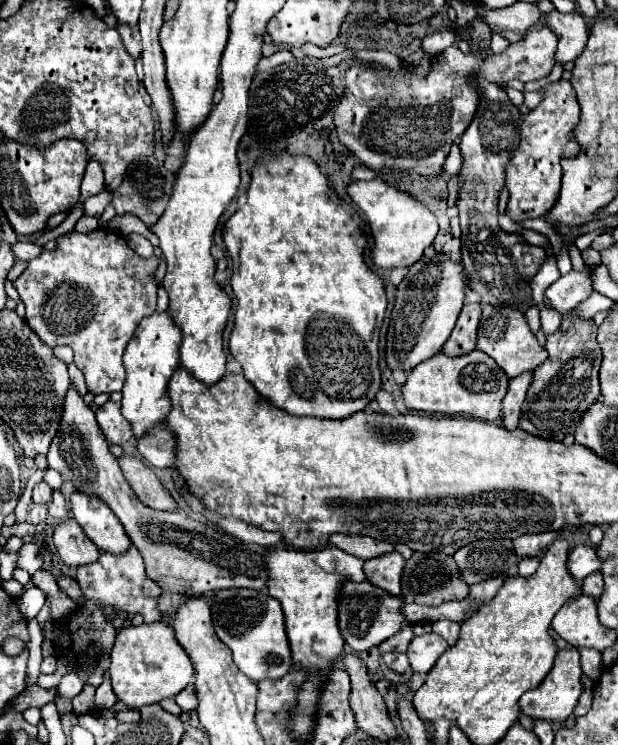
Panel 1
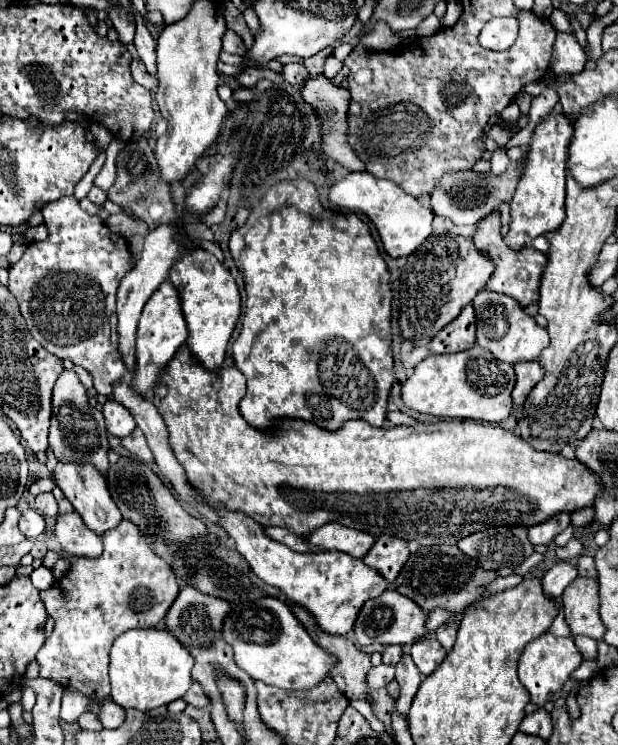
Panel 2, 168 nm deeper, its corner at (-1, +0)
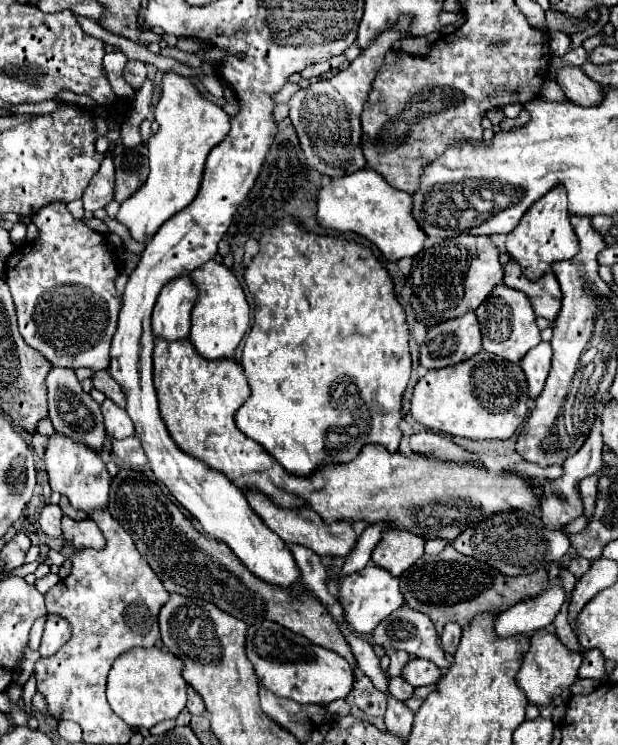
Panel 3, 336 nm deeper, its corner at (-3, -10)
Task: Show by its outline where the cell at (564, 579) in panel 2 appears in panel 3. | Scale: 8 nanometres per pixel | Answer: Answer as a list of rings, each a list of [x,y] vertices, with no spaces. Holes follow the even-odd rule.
[[[551,587],[543,595],[517,603],[515,607],[509,607],[505,613],[501,613],[493,625],[493,631],[501,639],[511,635],[531,635],[529,631],[553,623],[563,601],[565,601],[563,587]]]

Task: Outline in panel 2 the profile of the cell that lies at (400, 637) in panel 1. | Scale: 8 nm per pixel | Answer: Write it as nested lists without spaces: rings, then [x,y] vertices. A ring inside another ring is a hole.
[[[387,645],[383,651],[383,663],[395,663],[401,661],[401,653],[403,653],[405,645]]]

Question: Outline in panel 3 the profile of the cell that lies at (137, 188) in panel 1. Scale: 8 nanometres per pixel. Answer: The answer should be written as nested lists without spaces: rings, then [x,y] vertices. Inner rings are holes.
[[[137,145],[133,149],[125,149],[121,155],[115,157],[115,199],[123,203],[129,195],[133,195],[141,183],[147,179],[149,163],[147,163],[147,149]]]

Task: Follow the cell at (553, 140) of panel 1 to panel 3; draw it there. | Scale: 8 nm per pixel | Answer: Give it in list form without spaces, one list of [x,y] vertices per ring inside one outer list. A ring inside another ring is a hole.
[[[555,187],[551,193],[547,193],[543,199],[533,203],[529,211],[519,221],[519,227],[507,235],[505,241],[507,253],[521,265],[527,279],[535,281],[541,279],[547,271],[551,271],[551,265],[563,259],[571,259],[579,253],[579,241],[571,227],[569,215],[567,215],[567,193],[563,187]]]

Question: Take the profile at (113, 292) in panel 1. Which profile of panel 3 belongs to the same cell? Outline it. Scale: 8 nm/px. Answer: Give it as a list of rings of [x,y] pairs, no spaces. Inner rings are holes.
[[[49,203],[43,207],[43,211],[39,211],[39,215],[33,215],[33,223],[39,229],[39,237],[17,247],[7,257],[7,285],[13,293],[21,337],[53,365],[71,369],[91,367],[93,371],[107,369],[109,347],[117,327],[121,297],[113,283],[119,275],[119,269],[113,255],[107,251],[103,235],[77,221],[67,211],[65,203]]]

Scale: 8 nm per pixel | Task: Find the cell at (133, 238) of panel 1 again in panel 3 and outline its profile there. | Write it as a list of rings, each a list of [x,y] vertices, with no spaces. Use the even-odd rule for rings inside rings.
[[[191,277],[171,279],[159,293],[153,309],[153,331],[167,341],[189,337],[191,309],[197,301],[197,287]]]

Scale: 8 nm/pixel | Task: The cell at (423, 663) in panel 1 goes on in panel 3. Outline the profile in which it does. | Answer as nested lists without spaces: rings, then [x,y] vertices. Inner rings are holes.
[[[413,659],[401,671],[401,679],[411,683],[413,687],[435,685],[439,677],[441,677],[441,669],[435,663],[429,663],[427,659]]]

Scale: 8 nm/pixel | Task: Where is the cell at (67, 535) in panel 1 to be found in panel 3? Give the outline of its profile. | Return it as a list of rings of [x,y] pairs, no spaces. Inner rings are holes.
[[[63,517],[63,537],[75,547],[75,549],[85,549],[85,547],[93,547],[93,549],[101,549],[105,545],[105,537],[99,531],[99,527],[95,525],[93,519],[81,519],[75,521],[71,517]]]

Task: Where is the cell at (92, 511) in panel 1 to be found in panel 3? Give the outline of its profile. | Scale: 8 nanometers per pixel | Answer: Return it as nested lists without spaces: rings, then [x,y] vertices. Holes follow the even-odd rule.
[[[53,433],[45,445],[45,467],[47,467],[51,489],[65,495],[75,509],[89,513],[93,509],[107,507],[111,477],[105,469],[103,459],[99,457],[99,453],[91,451],[87,445],[73,443],[73,439]]]

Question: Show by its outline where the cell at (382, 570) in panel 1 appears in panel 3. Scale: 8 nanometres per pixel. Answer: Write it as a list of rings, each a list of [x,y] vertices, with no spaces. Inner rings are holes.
[[[389,529],[375,547],[371,561],[399,577],[425,553],[425,539],[411,531]]]

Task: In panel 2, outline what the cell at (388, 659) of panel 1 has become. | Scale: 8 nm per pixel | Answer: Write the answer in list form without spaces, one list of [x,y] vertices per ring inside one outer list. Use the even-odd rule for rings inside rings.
[[[381,663],[379,667],[373,667],[373,669],[369,671],[369,685],[371,685],[373,689],[385,687],[393,677],[395,677],[395,665],[385,665],[385,663]]]

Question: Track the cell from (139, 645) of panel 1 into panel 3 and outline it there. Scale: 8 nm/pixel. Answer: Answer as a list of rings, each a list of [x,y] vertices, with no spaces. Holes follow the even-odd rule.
[[[157,647],[151,649],[133,649],[121,655],[111,671],[107,681],[107,701],[117,717],[127,725],[151,729],[153,725],[175,719],[187,703],[187,683],[181,675],[183,663]]]

